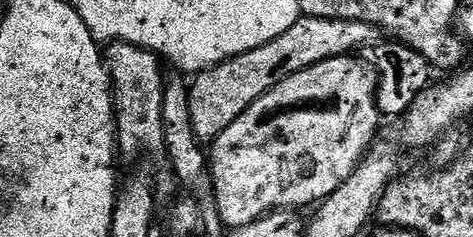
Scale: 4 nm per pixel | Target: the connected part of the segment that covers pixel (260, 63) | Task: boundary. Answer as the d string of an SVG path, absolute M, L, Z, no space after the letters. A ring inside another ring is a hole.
M301 16L299 21L290 27L278 39L258 47L254 51L246 51L237 57L231 57L220 65L207 69L205 73L195 74L188 90L190 103L190 119L193 129L201 143L216 140L238 115L242 115L262 95L266 95L278 83L290 79L298 71L306 71L326 59L347 57L357 51L371 49L382 40L379 25L362 23L361 21L331 21L321 17Z

